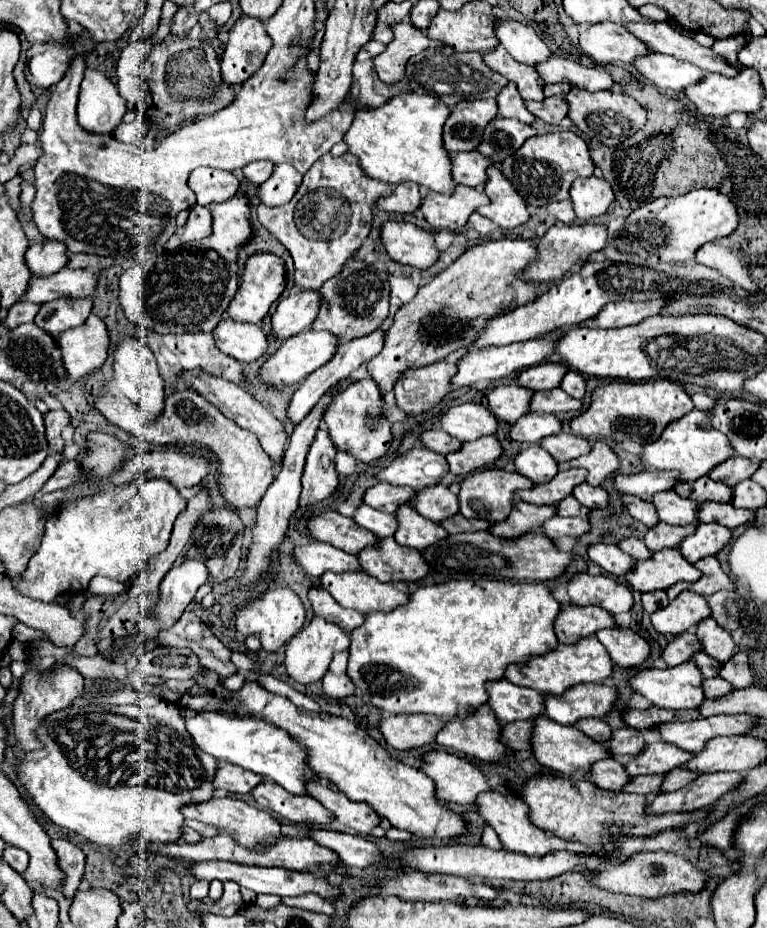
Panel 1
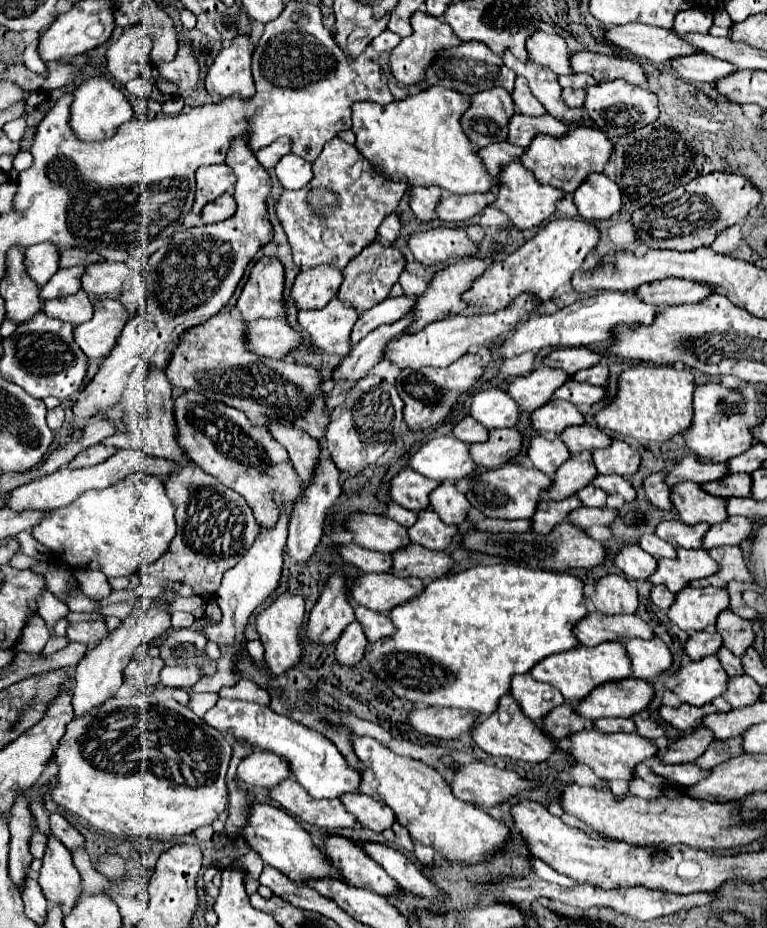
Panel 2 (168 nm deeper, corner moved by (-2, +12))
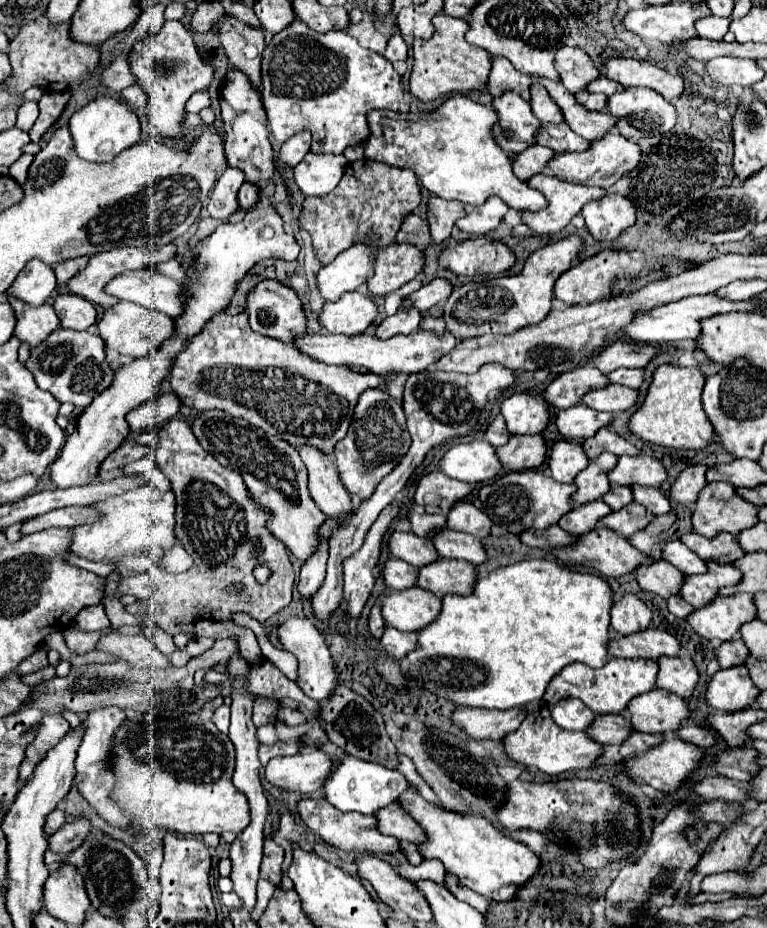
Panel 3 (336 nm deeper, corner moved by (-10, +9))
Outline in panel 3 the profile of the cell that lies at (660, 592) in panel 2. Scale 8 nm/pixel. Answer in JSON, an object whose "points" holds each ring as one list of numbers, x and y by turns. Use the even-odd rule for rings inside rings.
{"points":[[675,595,675,597,671,597,669,601,667,601,667,605,669,605,669,611,675,615,675,617,679,617,679,619,687,619,695,609,689,605,689,603,685,603,679,595]]}

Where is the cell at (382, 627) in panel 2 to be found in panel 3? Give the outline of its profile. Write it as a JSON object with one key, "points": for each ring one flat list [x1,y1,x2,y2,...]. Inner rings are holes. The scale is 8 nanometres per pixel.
{"points":[[387,627,381,637,381,647,393,655,395,659,403,659,407,653,417,649,417,635,415,633,401,633,393,627]]}

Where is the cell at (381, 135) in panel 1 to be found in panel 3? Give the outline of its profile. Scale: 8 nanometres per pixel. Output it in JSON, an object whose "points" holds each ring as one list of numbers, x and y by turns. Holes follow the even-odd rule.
{"points":[[451,95,427,119,411,113,369,111,367,121,371,137,363,143,365,157,393,167,411,169,423,187,441,199,479,207,489,197,497,195,515,211,539,211,549,205,543,193,515,177,511,157,505,155,493,135,497,113,491,107,471,101,467,95]]}

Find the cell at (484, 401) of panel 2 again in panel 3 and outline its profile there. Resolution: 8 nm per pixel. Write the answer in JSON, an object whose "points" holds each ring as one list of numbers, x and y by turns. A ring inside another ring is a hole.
{"points":[[515,393,501,405,509,433,543,433,551,419,549,403,539,395]]}

